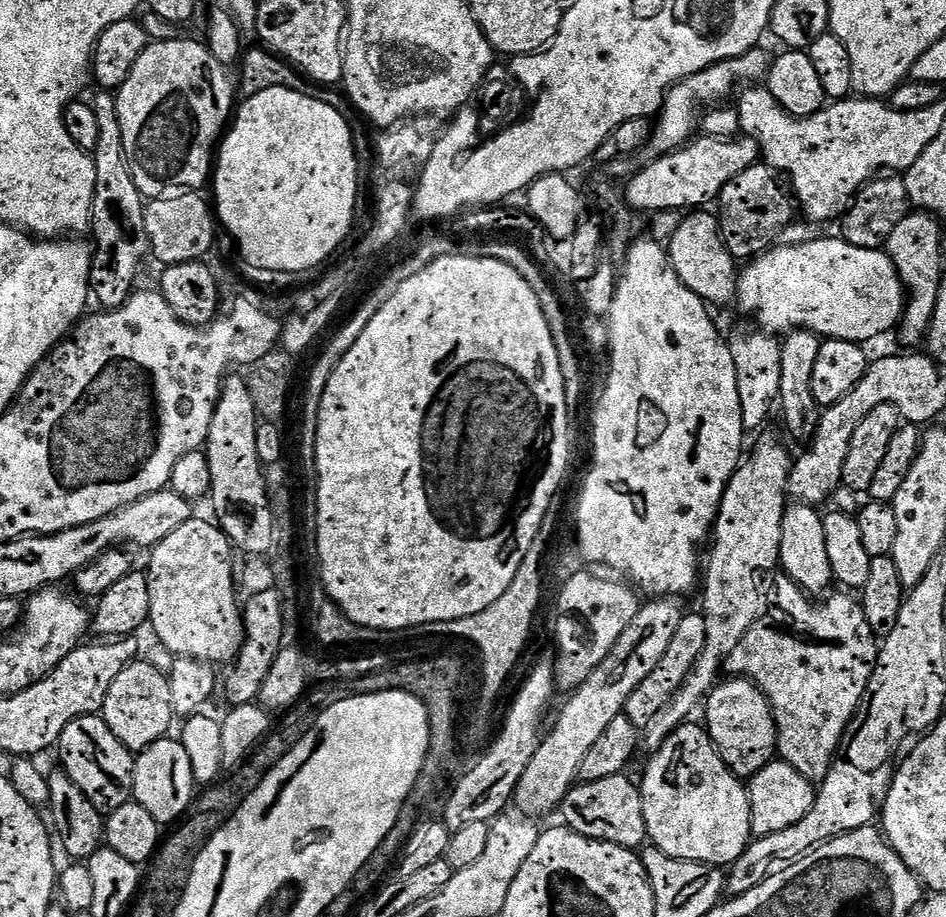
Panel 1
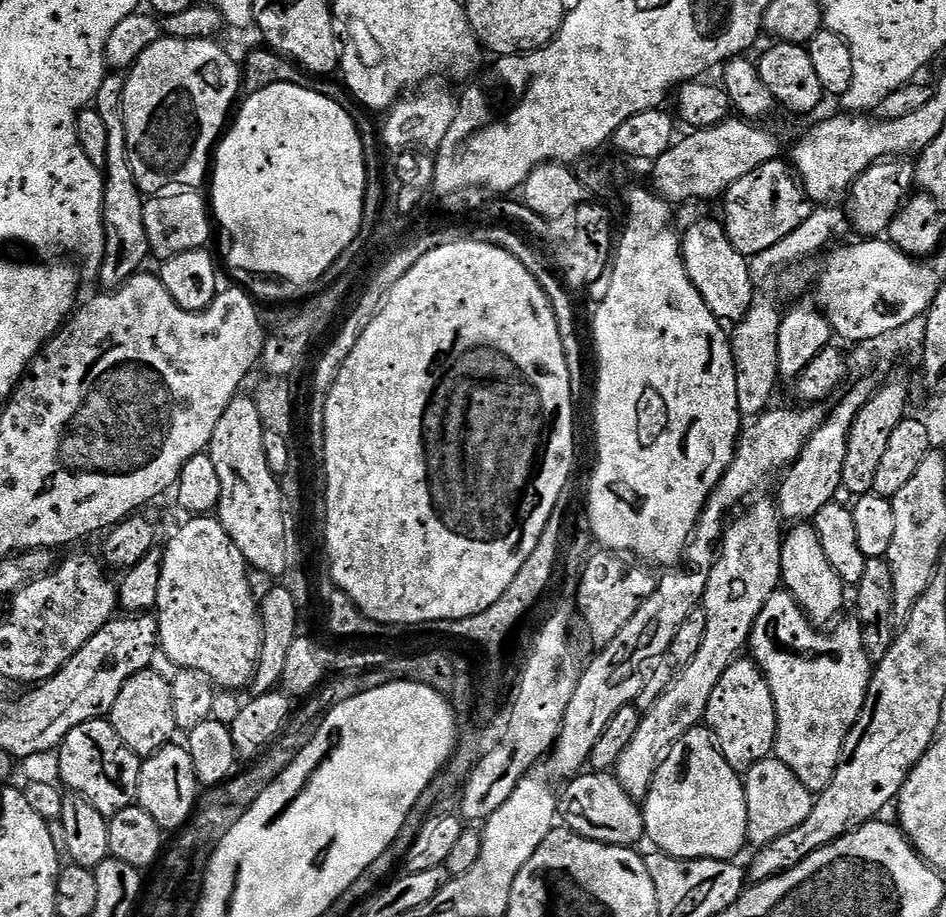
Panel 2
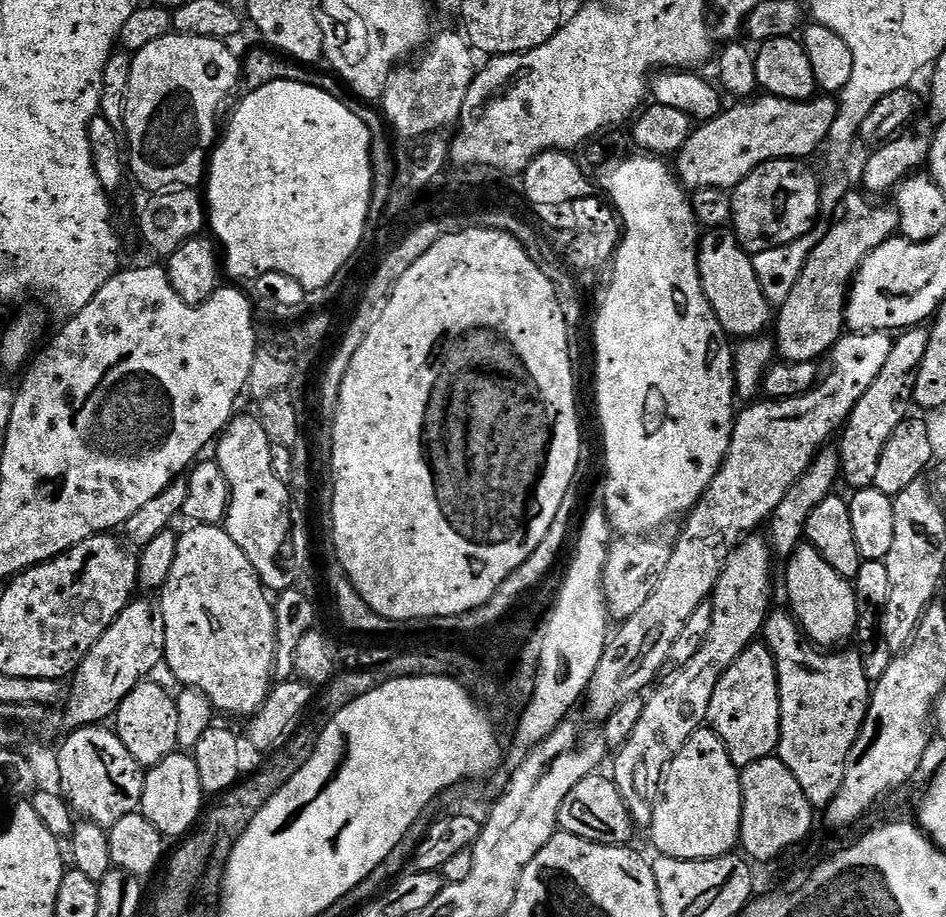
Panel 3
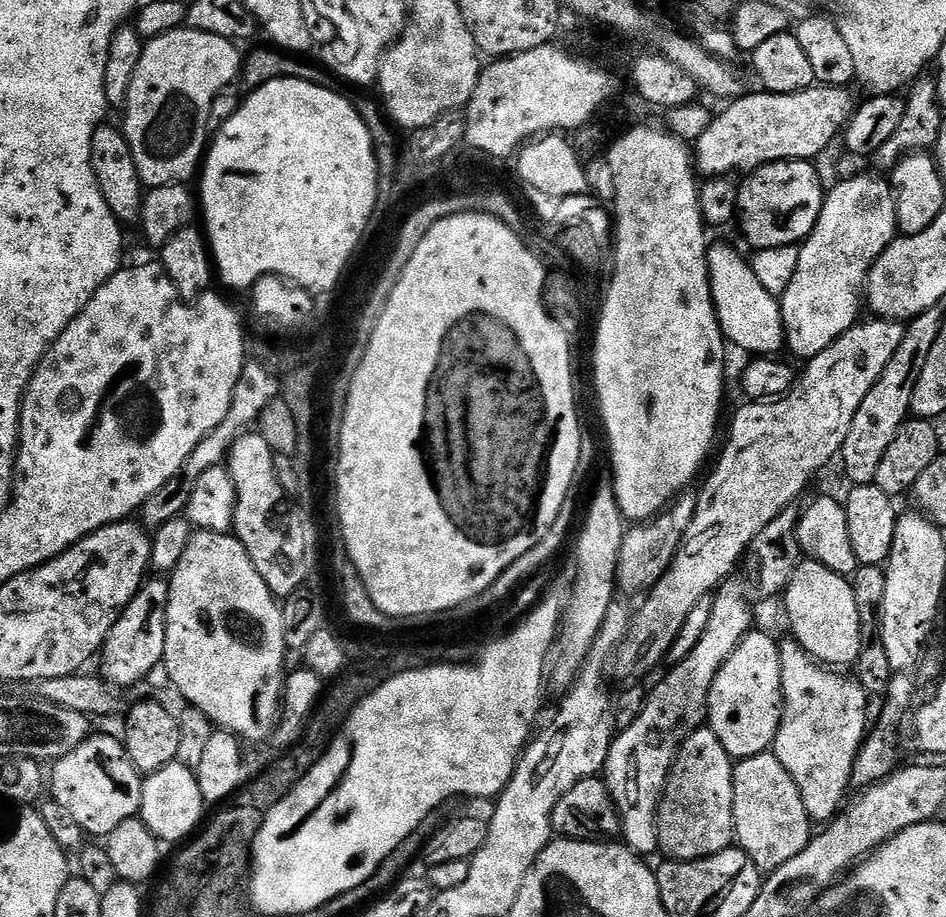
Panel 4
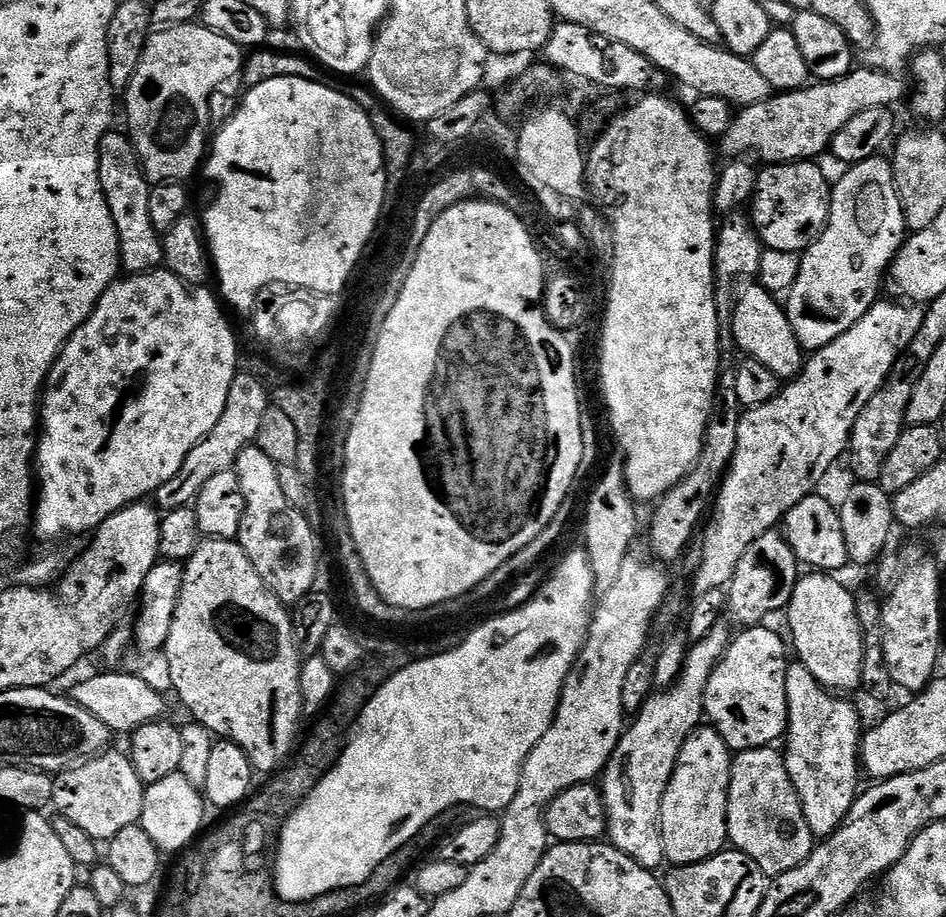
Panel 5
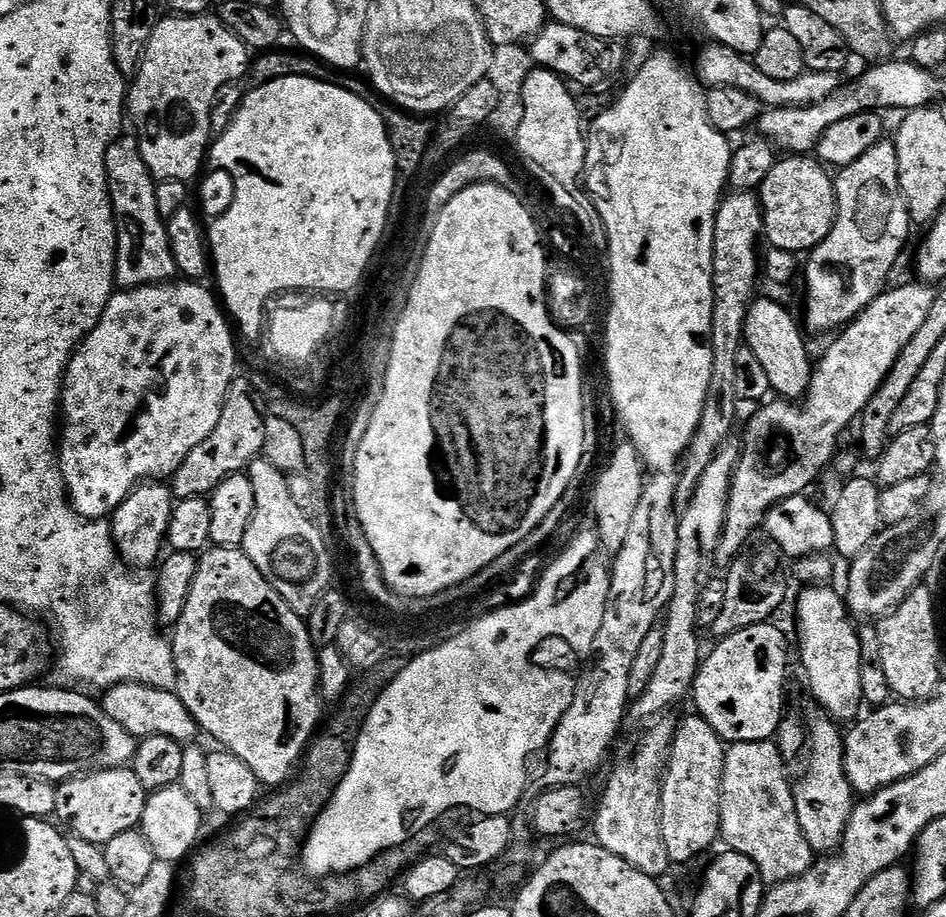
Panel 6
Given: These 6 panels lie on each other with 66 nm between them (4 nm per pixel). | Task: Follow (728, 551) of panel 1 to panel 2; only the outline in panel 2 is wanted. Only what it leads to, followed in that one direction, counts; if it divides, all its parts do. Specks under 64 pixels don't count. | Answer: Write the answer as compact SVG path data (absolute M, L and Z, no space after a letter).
M771 499L754 503L749 503L747 505L749 508L736 521L733 519L725 527L724 538L720 541L718 551L712 561L712 569L708 575L702 601L706 614L706 638L702 638L701 648L694 654L694 658L687 661L672 677L666 690L658 698L658 702L654 702L654 706L647 708L641 715L638 734L634 734L630 746L626 746L626 750L622 750L622 754L616 759L615 778L622 786L622 790L626 790L626 794L630 794L630 798L634 798L637 802L643 802L648 797L654 774L664 760L664 755L674 746L674 742L678 742L682 734L697 727L707 717L710 694L714 694L714 686L718 686L722 674L726 674L728 667L743 653L740 651L748 648L748 640L752 637L752 627L758 614L762 614L762 606L766 606L766 602L781 587L782 528L780 532L780 527L782 527L782 521L778 515L777 505Z

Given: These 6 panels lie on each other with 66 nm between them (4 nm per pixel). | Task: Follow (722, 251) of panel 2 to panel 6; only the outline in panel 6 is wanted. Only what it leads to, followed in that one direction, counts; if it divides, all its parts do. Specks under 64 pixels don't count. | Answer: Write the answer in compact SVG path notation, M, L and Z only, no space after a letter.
M753 300L746 314L744 343L758 357L758 363L766 369L770 386L777 397L785 401L800 402L805 399L814 369L814 360L808 357L805 333L796 326L791 314L776 300Z

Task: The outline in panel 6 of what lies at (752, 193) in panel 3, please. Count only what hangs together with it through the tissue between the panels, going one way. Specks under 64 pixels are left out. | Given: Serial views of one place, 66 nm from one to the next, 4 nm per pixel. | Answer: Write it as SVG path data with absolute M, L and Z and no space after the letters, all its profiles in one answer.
M788 154L777 159L774 170L766 174L766 182L758 189L771 247L808 254L828 237L836 221L836 185L828 172L825 165L808 154Z

